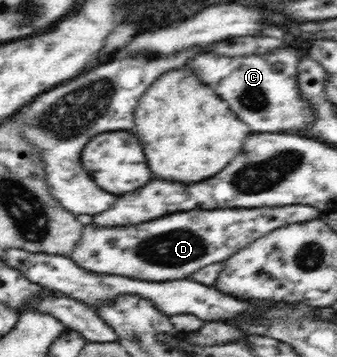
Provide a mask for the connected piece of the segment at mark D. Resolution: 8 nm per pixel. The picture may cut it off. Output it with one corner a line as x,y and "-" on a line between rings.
296,204
284,208
250,208
250,210
192,210
171,213
138,225
102,228
86,225
71,259
80,268
98,275
116,275
148,282
187,279
210,264
222,263
254,240
289,224
306,223
320,218
314,206

